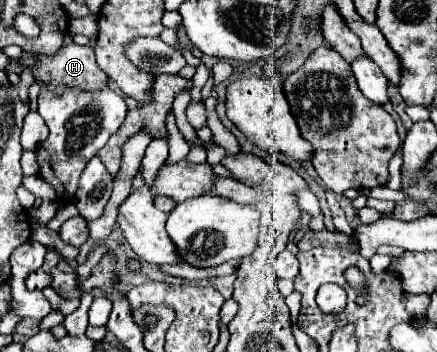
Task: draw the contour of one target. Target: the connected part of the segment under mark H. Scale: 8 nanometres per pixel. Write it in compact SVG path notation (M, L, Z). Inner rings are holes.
M65 35L65 41L63 41L63 45L61 45L61 49L57 53L53 53L53 55L37 55L37 53L23 51L17 61L21 63L23 69L31 69L33 71L33 79L41 87L45 87L45 89L49 89L53 93L63 93L65 89L97 91L97 89L107 87L107 81L109 81L109 77L95 63L93 49L89 45L81 47L81 45L73 43L73 39L69 35Z

